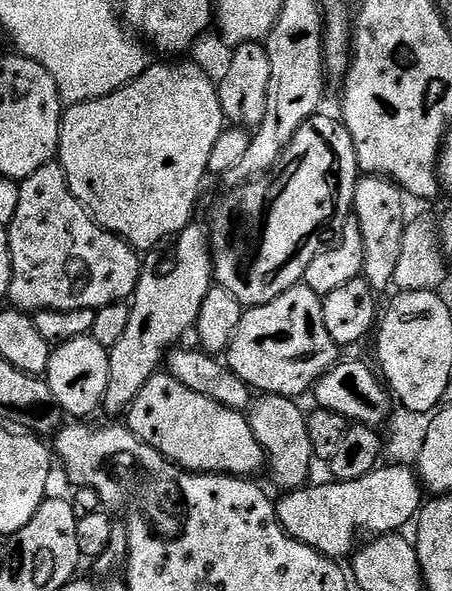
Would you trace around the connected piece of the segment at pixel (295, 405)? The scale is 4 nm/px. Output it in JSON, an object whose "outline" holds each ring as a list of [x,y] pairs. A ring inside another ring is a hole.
{"outline":[[[260,395],[249,409],[249,419],[257,442],[263,447],[265,468],[271,471],[271,480],[284,493],[302,488],[312,479],[311,464],[315,460],[315,451],[309,438],[307,425],[308,413],[299,409],[300,401],[289,396]]]}

